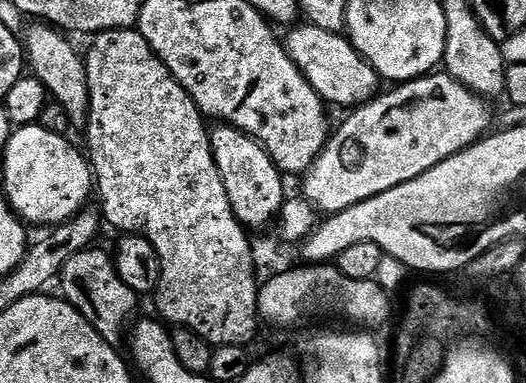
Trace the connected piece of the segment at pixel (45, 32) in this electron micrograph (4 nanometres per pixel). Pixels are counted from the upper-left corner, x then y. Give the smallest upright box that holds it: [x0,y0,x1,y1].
[22,23,90,126]

